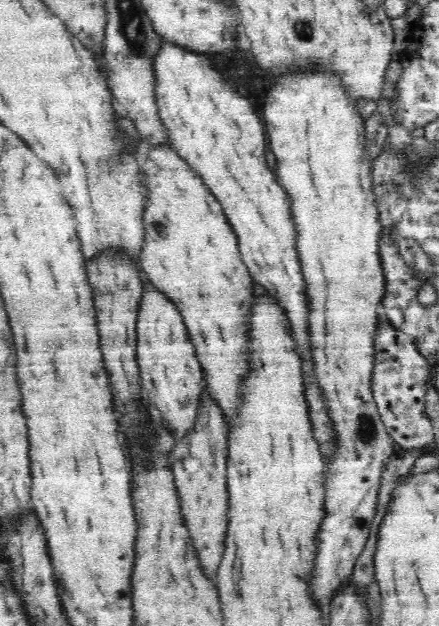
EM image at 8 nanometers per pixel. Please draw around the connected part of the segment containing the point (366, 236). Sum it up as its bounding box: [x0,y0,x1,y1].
[265,77,396,610]

